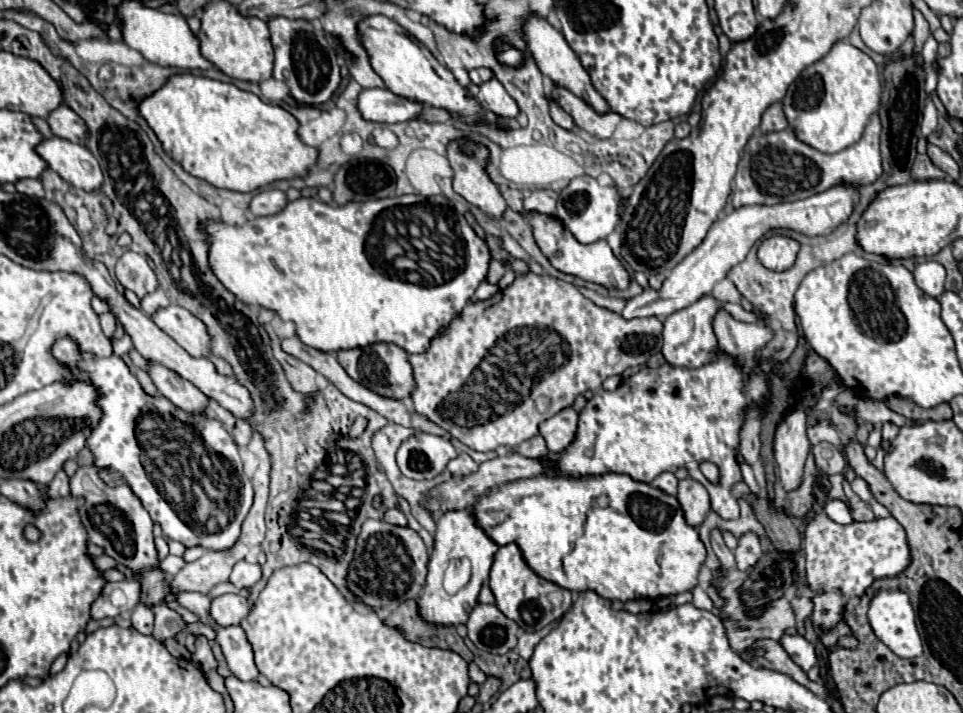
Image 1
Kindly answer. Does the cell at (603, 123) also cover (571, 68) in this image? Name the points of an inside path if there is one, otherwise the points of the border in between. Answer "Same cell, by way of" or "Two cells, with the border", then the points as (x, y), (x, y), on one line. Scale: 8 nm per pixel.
Two cells, with the border (556, 85), (564, 87), (572, 92), (572, 94), (578, 96), (578, 98), (582, 98), (598, 114), (608, 114), (611, 111)

